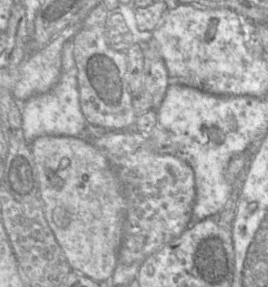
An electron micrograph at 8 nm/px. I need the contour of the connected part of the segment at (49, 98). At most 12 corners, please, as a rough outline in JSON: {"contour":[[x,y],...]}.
{"contour":[[71,40],[60,78],[23,102],[28,144],[42,135],[79,137],[80,107]]}

